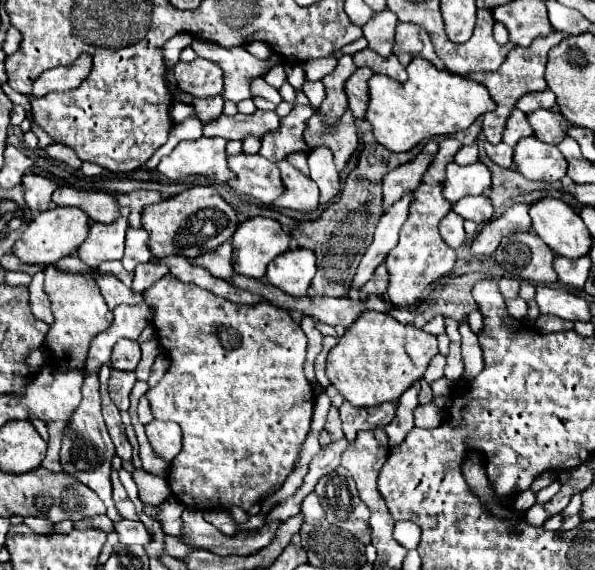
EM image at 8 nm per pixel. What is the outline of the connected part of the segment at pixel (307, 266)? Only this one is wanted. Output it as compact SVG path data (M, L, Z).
M305 248L287 250L281 256L275 256L267 266L267 282L285 294L301 298L307 294L307 288L315 276L315 254Z

